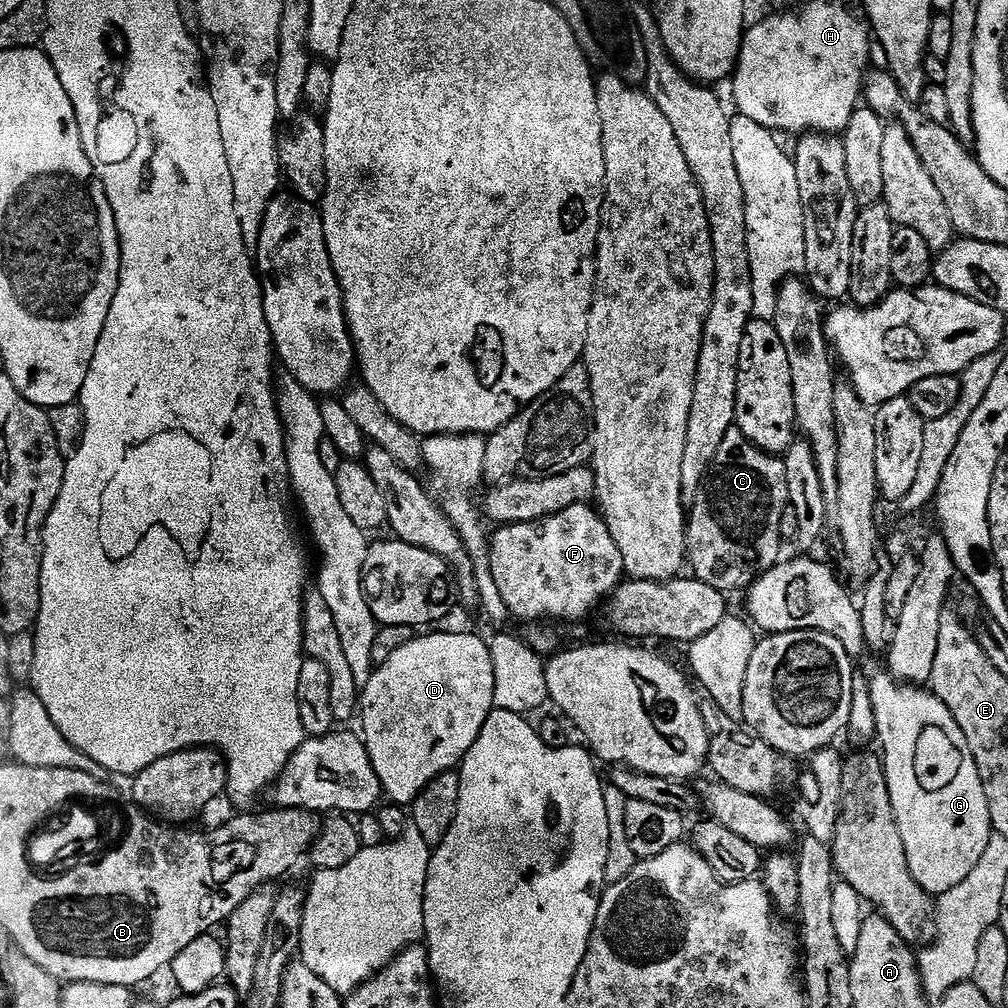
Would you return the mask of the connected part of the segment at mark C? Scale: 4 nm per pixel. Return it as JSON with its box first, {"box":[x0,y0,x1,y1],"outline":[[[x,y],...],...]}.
{"box":[686,426,789,594],"outline":[[[734,426],[726,434],[726,438],[722,438],[722,446],[718,446],[718,454],[714,454],[714,462],[709,464],[708,472],[693,500],[696,501],[693,504],[691,501],[690,511],[686,516],[686,560],[695,579],[706,582],[706,586],[714,586],[722,593],[731,594],[739,588],[747,589],[760,573],[769,572],[775,564],[781,563],[780,523],[783,522],[784,516],[786,520],[789,503],[786,470],[779,455],[764,452],[754,446]]]}

